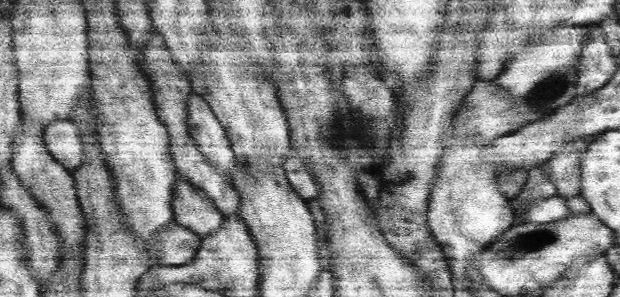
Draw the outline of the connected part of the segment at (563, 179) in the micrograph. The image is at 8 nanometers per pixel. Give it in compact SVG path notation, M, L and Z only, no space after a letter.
M576 137L575 140L567 141L563 147L557 149L557 155L553 155L544 164L540 165L542 172L555 184L557 196L561 198L580 196L581 191L581 147L585 147L585 137Z

